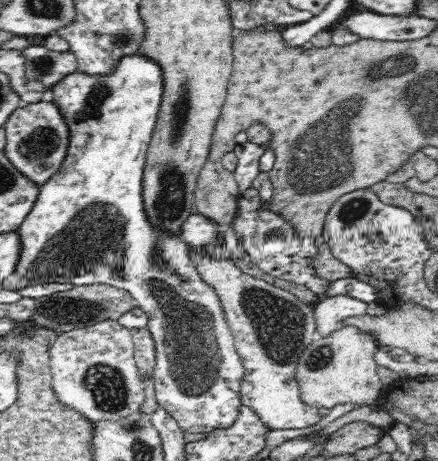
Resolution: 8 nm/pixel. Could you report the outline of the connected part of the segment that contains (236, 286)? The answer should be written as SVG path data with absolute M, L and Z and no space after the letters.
M190 252L196 270L203 281L210 285L219 296L224 316L231 333L234 347L244 368L244 379L241 385L242 405L255 411L259 420L271 430L305 429L319 423L323 417L319 408L306 405L301 400L302 394L296 381L299 357L311 342L317 338L313 306L301 301L293 293L279 289L275 284L258 280L243 272L236 264L236 258L213 259L207 252Z

